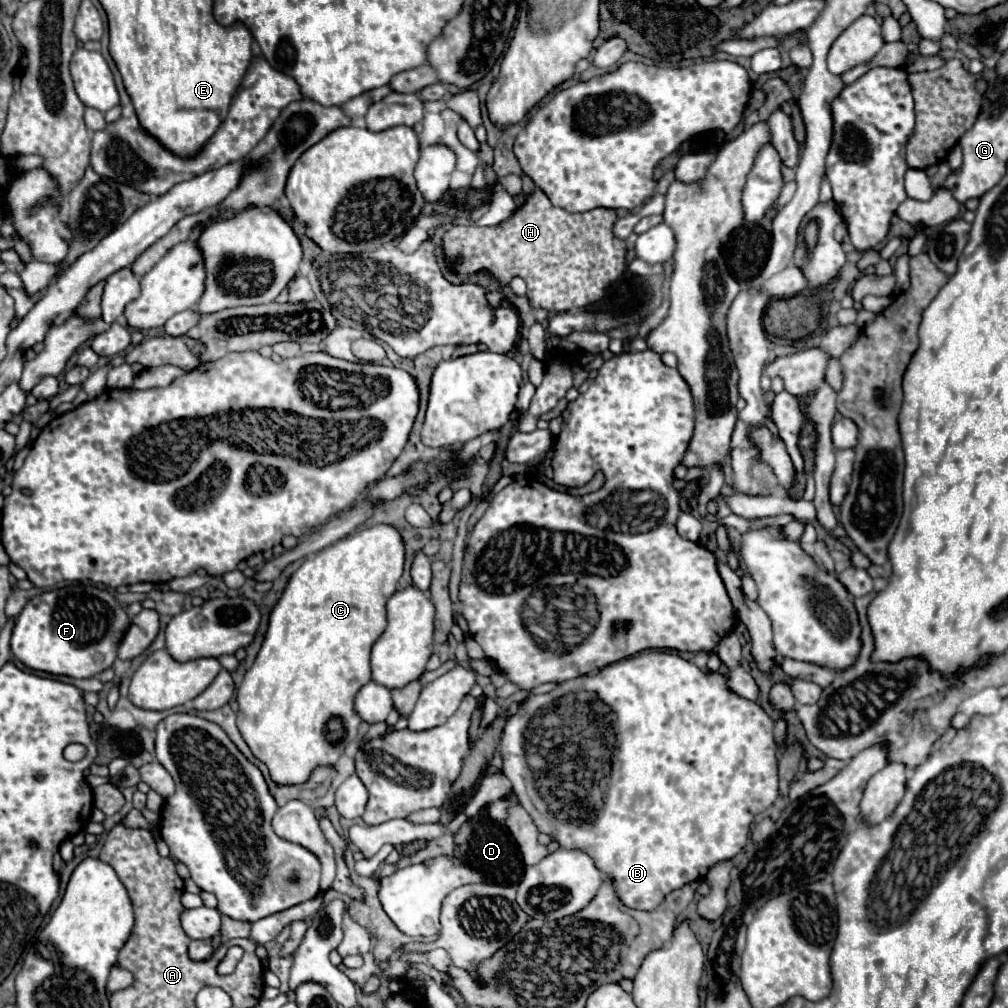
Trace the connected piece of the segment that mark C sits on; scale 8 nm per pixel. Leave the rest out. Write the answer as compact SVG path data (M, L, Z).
M376 524L376 526L364 528L358 534L344 536L338 542L330 544L328 548L322 548L314 556L306 558L304 564L290 576L290 580L288 580L288 584L282 592L282 598L272 608L272 614L270 614L270 620L268 620L268 630L266 630L264 642L260 646L260 652L258 652L252 668L244 674L244 680L242 680L242 684L236 692L236 700L238 700L238 706L240 706L236 722L238 722L240 734L246 740L246 744L250 746L250 750L254 752L254 756L260 758L268 766L270 776L276 784L302 784L302 782L306 782L310 772L316 766L332 766L338 760L338 756L344 752L348 742L358 736L358 724L362 720L354 712L354 706L352 706L354 696L366 682L370 682L370 648L378 640L382 630L386 628L386 600L396 592L402 572L404 572L404 540L402 540L402 534L392 524Z

